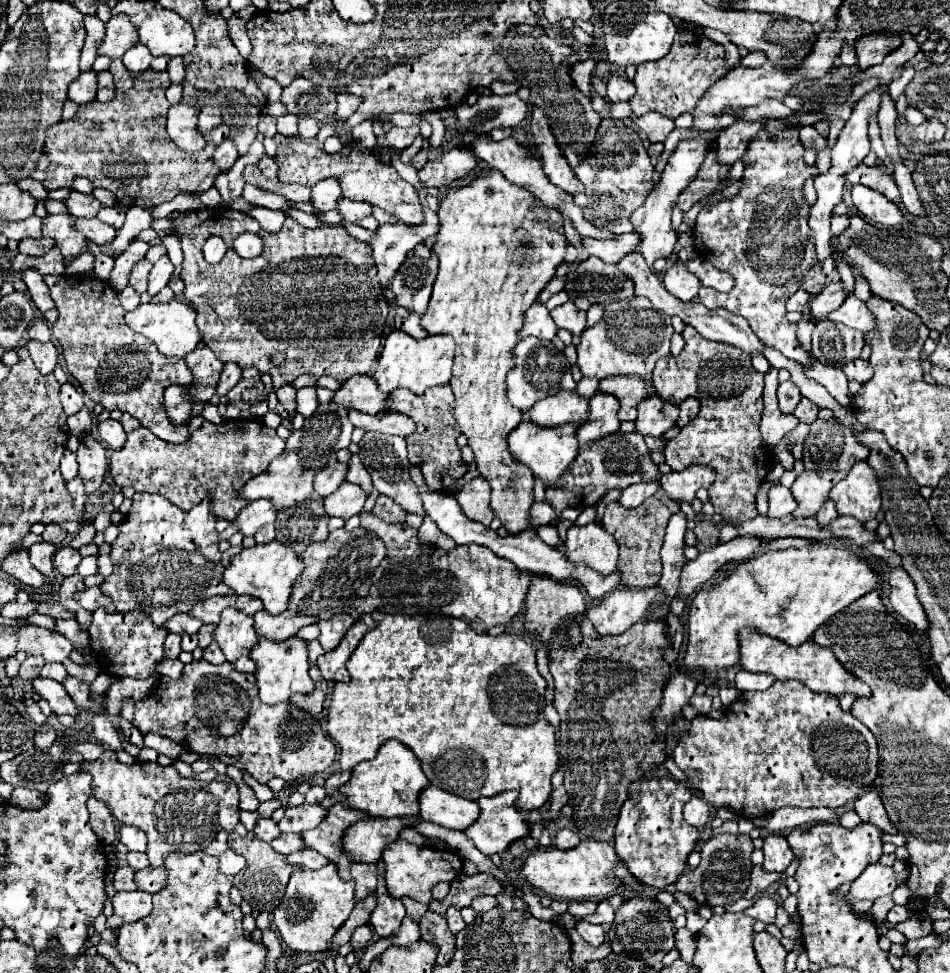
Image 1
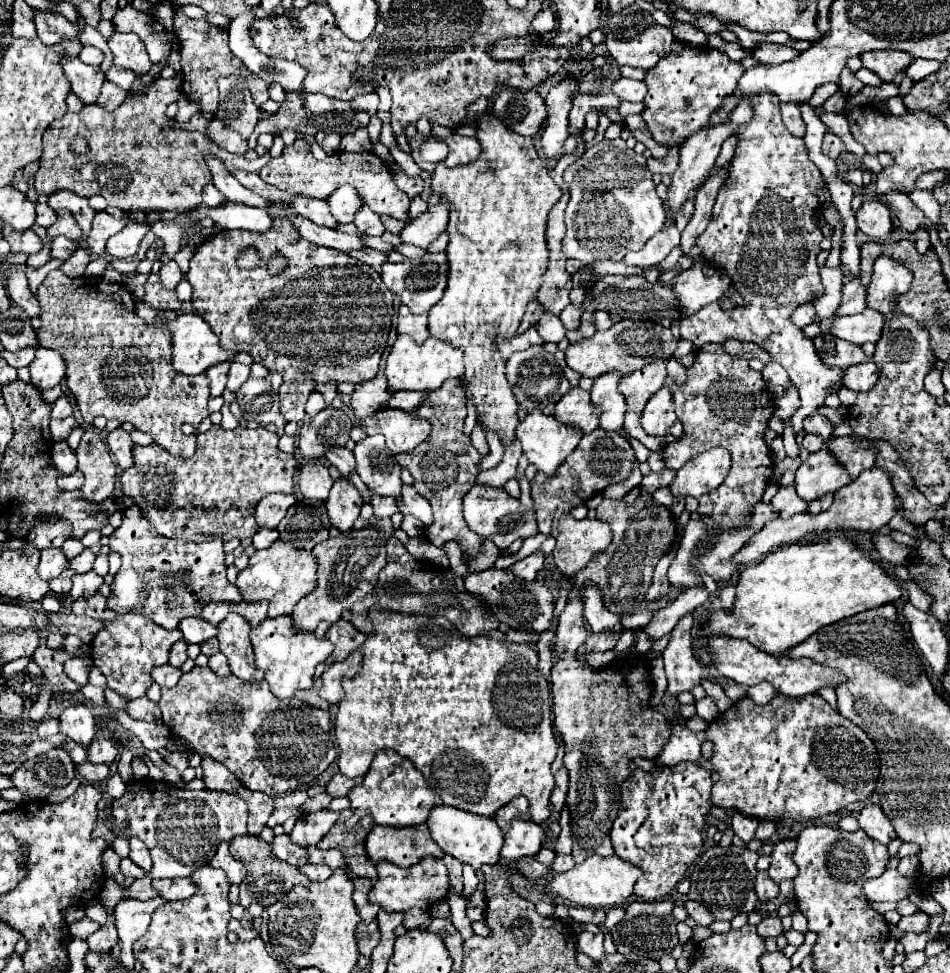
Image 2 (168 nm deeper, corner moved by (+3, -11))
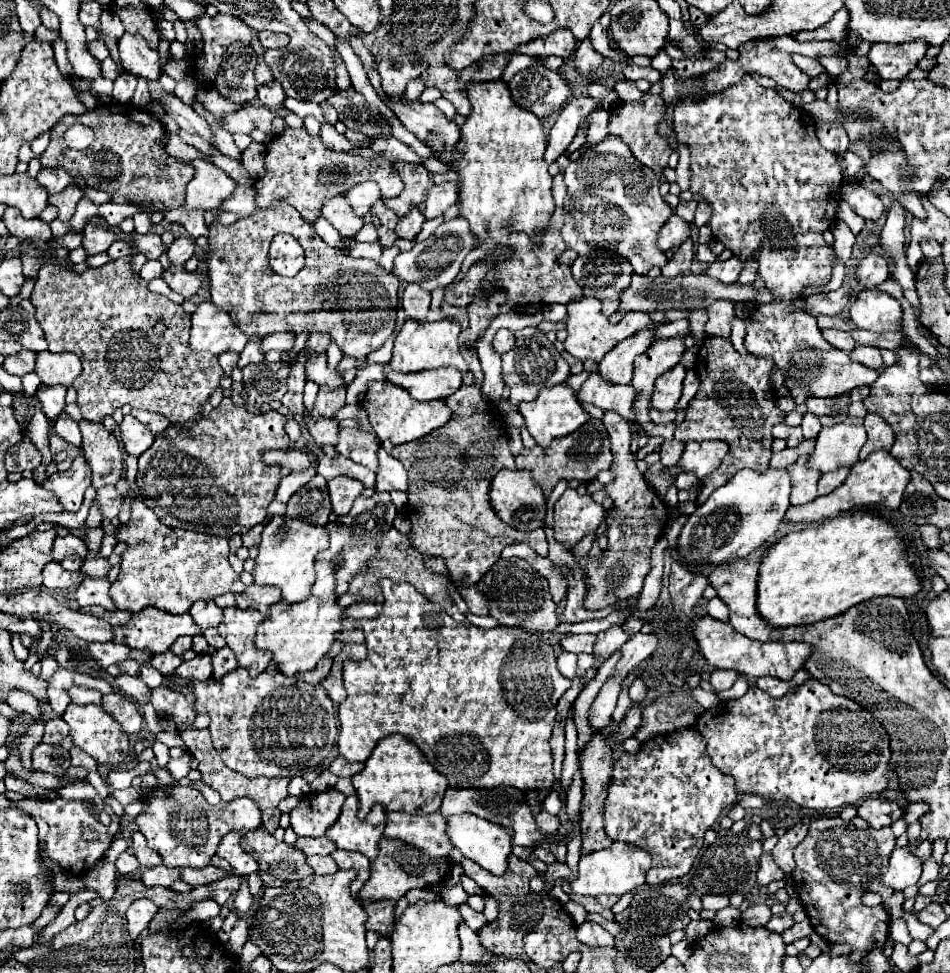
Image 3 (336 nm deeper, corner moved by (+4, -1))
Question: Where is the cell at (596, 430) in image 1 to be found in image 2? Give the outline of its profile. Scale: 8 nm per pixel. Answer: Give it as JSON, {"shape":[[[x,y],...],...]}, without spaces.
{"shape":[[[617,373],[599,375],[591,389],[593,405],[603,407],[599,427],[605,431],[617,431],[623,425],[623,415],[627,411],[625,397],[619,391],[619,379],[621,379],[621,375],[617,375]]]}

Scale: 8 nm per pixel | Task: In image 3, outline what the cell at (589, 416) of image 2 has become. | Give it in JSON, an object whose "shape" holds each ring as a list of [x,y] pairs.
{"shape":[[[592,373],[582,383],[580,391],[576,391],[576,397],[580,403],[592,403],[600,409],[610,409],[624,419],[634,421],[632,405],[636,399],[636,391],[632,389],[632,385],[608,385],[598,377],[598,373]]]}

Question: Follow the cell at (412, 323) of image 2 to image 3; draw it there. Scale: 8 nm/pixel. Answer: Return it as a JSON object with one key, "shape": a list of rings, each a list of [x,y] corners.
{"shape":[[[408,285],[402,295],[402,309],[408,319],[426,321],[426,313],[430,311],[430,293],[424,293],[418,285]]]}

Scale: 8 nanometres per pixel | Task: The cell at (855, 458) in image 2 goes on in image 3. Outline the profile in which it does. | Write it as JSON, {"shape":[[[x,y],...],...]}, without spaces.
{"shape":[[[866,415],[866,431],[868,431],[868,441],[866,445],[862,447],[860,451],[860,459],[864,461],[872,451],[878,451],[878,449],[890,449],[892,447],[892,441],[894,441],[894,431],[890,429],[890,425],[880,419],[880,415]]]}

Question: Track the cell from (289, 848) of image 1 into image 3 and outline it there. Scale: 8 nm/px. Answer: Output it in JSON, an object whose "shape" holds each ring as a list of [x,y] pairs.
{"shape":[[[336,849],[330,855],[336,859],[336,863],[340,867],[346,867],[348,865],[350,869],[354,869],[358,873],[356,875],[356,881],[354,881],[354,889],[360,889],[362,883],[368,881],[368,877],[370,877],[370,861],[364,855],[354,853],[354,851],[342,851],[342,849]]]}

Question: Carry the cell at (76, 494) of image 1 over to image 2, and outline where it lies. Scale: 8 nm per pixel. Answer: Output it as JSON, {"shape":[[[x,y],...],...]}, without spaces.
{"shape":[[[79,469],[73,471],[71,475],[63,475],[63,473],[59,473],[57,483],[59,483],[59,487],[61,487],[63,491],[75,491],[75,489],[81,487],[81,483],[83,483],[83,475],[81,475]]]}

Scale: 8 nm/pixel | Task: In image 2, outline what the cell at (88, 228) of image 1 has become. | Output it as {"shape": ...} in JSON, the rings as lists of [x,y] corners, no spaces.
{"shape":[[[127,223],[125,229],[121,229],[117,235],[113,235],[107,241],[107,253],[115,259],[129,259],[139,251],[139,243],[145,237],[145,233],[149,231],[147,225],[139,225],[139,223]]]}

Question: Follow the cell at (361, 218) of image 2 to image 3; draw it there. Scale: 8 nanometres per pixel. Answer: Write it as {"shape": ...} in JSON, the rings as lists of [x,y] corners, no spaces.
{"shape":[[[382,199],[376,201],[376,203],[370,207],[370,215],[372,215],[374,219],[378,219],[382,225],[390,227],[390,229],[394,229],[396,223],[398,223],[398,217],[394,215],[394,211],[390,211],[390,209],[384,205]]]}

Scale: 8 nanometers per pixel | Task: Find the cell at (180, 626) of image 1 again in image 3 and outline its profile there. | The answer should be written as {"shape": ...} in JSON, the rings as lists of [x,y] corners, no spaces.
{"shape":[[[196,601],[188,613],[202,631],[214,629],[222,621],[222,609],[214,601]]]}

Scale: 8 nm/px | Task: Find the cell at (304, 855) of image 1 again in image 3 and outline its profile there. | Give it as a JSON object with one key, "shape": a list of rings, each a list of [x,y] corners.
{"shape":[[[316,855],[316,857],[308,857],[306,861],[314,869],[316,875],[330,875],[330,873],[338,871],[338,867],[336,867],[336,863],[334,863],[334,859],[330,855],[326,855],[326,857]]]}

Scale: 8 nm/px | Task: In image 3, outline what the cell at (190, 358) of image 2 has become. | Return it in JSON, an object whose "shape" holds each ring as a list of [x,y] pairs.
{"shape":[[[200,303],[190,315],[190,321],[192,329],[188,345],[192,351],[208,351],[212,355],[226,351],[240,353],[250,341],[250,337],[228,319],[228,313],[216,309],[212,303]]]}

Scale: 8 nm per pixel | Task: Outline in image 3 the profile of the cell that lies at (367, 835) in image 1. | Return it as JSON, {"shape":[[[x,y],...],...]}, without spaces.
{"shape":[[[392,811],[386,813],[386,827],[384,837],[400,839],[428,857],[448,857],[452,851],[452,843],[444,837],[444,817],[440,813],[424,815],[424,817],[410,817],[408,813]]]}

